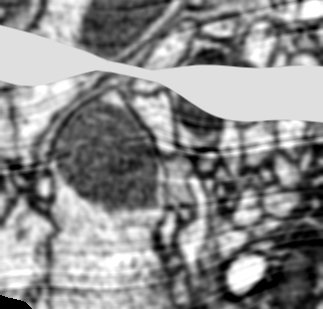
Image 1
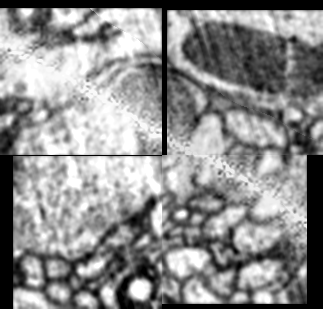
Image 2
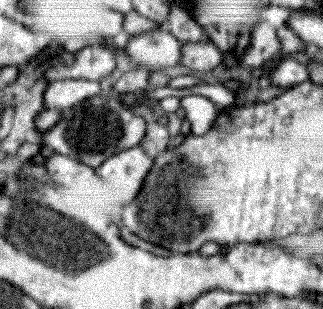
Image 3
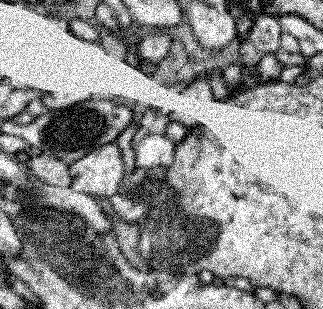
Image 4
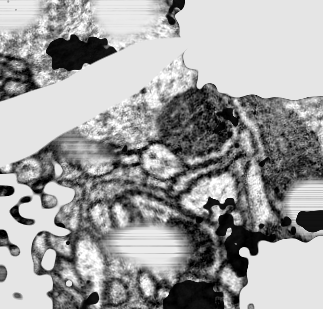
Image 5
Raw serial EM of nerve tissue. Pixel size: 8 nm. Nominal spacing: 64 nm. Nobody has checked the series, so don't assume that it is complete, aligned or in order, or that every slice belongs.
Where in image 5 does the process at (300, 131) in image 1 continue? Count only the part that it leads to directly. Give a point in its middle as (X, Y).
(65, 269)

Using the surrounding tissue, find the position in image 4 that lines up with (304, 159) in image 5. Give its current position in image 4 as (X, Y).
(81, 285)

